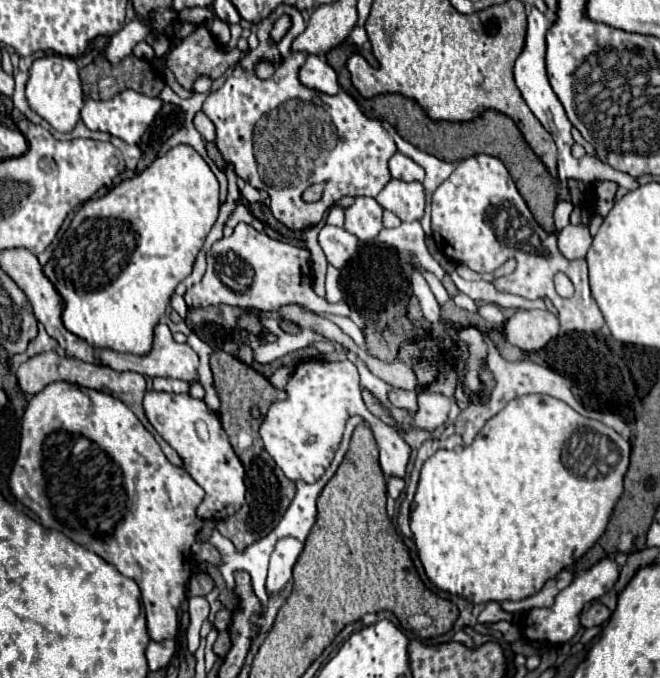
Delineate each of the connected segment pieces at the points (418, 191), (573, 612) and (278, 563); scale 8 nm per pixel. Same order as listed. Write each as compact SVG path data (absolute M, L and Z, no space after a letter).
M392 179L376 197L376 201L392 211L394 215L398 215L402 221L420 221L424 215L424 189L422 183L412 181L398 181Z
M602 559L600 563L596 563L594 567L590 567L588 571L584 571L582 575L574 577L572 583L556 595L556 601L554 601L552 607L528 611L526 623L524 623L524 635L530 641L542 641L542 643L546 641L546 643L554 643L554 645L568 643L578 633L578 629L580 629L582 607L586 603L590 603L590 601L606 595L614 587L616 579L618 579L618 565L612 559Z
M284 537L276 543L270 557L270 571L266 579L268 593L282 591L284 585L292 579L292 567L298 561L302 549L304 549L304 543L294 537Z

